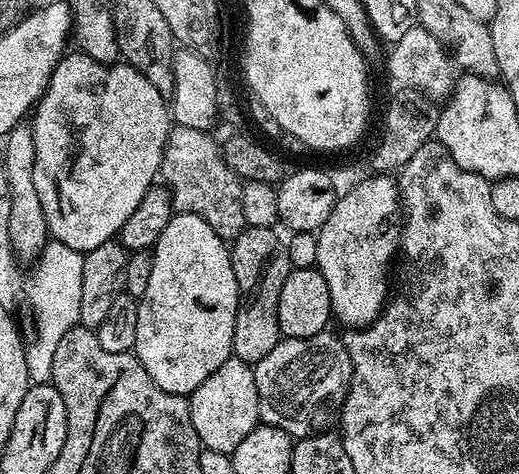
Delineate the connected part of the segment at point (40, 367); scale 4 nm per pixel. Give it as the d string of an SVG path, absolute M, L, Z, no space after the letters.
M55 240L44 243L40 257L35 259L32 271L24 282L24 298L32 313L32 326L36 329L36 339L27 343L24 355L28 365L28 381L32 384L48 384L52 381L54 368L54 348L58 340L70 332L70 328L81 325L79 309L82 305L82 266L84 254Z

